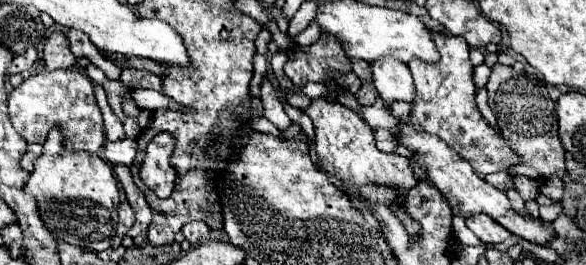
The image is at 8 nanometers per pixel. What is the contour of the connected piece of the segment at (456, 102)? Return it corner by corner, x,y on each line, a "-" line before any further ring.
431,31
431,37
437,45
441,59
437,63
411,61
409,69
415,81
417,99
413,103
411,125
419,131
427,131
443,139
451,149
455,149
463,159
467,159
473,171
483,179
487,173
505,171
507,167
519,163
519,157
509,149
505,139
495,133
475,103
475,85
473,85
473,65
469,61
469,45
463,37
445,35

